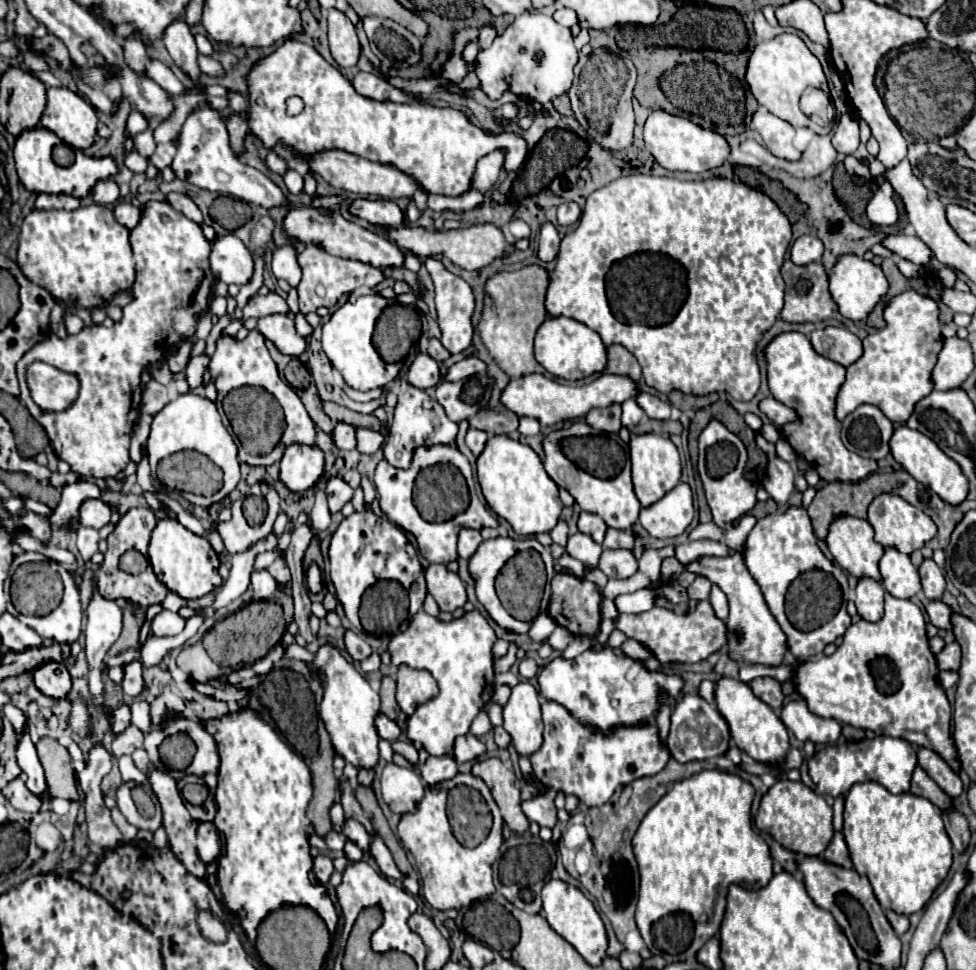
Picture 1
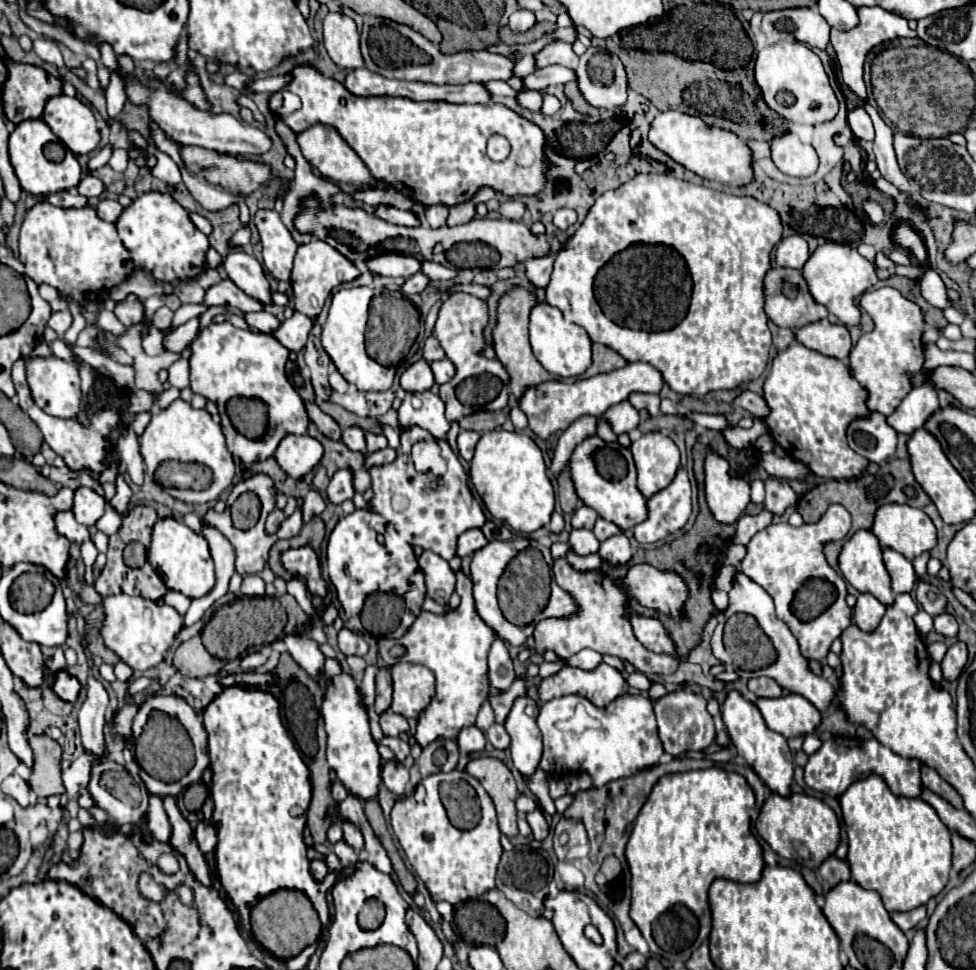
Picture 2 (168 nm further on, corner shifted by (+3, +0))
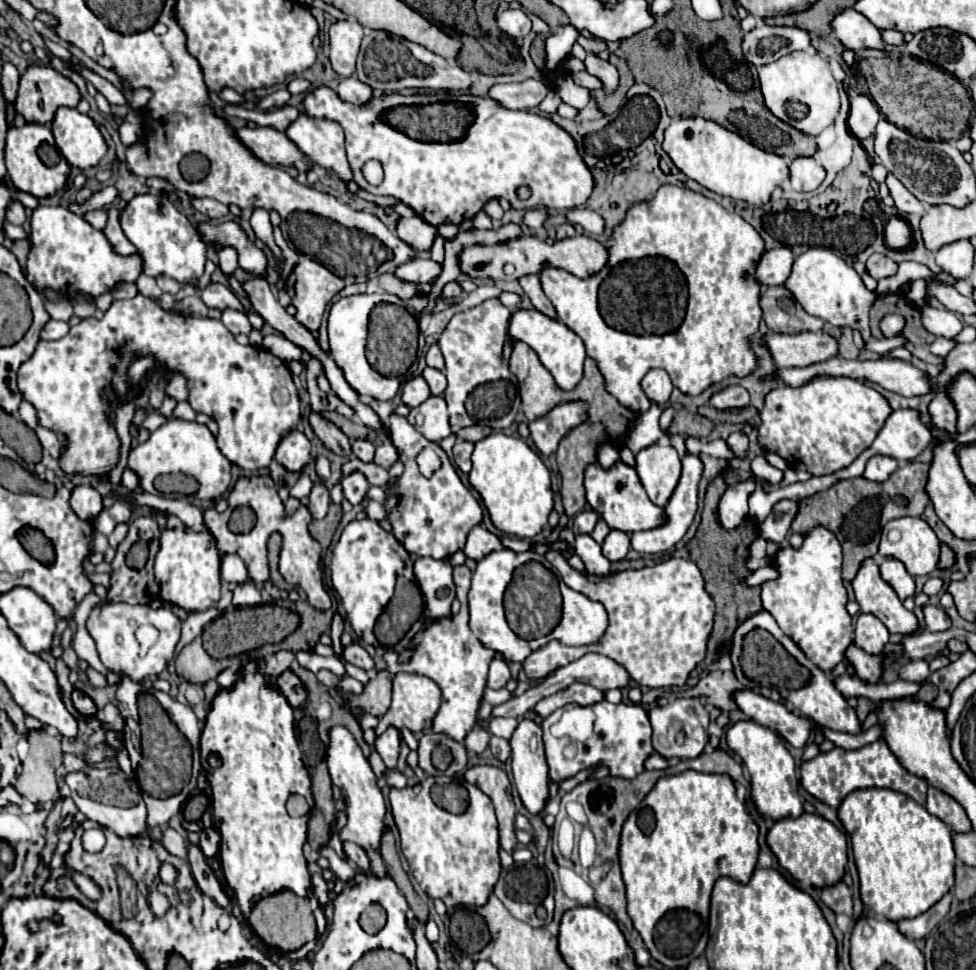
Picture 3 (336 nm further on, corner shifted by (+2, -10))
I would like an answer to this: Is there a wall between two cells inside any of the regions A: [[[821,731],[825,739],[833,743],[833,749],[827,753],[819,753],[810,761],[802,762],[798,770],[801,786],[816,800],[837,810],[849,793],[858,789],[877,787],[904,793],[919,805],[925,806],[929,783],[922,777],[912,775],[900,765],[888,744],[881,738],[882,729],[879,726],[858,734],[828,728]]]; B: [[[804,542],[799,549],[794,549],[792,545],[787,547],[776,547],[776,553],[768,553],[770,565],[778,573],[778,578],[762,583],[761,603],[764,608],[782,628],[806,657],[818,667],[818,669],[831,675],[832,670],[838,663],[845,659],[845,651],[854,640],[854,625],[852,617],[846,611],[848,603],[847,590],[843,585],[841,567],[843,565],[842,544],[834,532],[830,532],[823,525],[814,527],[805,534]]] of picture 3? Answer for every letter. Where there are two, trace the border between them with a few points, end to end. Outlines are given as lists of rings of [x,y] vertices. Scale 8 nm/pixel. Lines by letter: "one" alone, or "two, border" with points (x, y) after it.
A: two, border (880, 738), (878, 737), (860, 748), (846, 749), (834, 746)
B: one

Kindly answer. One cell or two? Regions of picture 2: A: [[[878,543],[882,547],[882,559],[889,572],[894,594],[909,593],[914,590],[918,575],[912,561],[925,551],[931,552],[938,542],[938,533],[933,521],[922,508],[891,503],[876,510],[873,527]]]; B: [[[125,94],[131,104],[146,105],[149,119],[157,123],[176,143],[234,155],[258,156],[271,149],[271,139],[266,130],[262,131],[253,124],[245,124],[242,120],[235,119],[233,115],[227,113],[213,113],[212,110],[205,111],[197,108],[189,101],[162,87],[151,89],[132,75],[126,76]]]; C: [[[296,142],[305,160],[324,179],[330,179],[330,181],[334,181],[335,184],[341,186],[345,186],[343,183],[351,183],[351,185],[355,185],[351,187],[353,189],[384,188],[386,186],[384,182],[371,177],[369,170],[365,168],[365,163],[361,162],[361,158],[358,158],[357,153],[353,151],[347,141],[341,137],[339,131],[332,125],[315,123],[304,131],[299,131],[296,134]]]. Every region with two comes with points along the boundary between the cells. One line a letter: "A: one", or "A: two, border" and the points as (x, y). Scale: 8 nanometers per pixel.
A: two, border (882, 549), (885, 547), (893, 548), (911, 562)
B: one
C: one

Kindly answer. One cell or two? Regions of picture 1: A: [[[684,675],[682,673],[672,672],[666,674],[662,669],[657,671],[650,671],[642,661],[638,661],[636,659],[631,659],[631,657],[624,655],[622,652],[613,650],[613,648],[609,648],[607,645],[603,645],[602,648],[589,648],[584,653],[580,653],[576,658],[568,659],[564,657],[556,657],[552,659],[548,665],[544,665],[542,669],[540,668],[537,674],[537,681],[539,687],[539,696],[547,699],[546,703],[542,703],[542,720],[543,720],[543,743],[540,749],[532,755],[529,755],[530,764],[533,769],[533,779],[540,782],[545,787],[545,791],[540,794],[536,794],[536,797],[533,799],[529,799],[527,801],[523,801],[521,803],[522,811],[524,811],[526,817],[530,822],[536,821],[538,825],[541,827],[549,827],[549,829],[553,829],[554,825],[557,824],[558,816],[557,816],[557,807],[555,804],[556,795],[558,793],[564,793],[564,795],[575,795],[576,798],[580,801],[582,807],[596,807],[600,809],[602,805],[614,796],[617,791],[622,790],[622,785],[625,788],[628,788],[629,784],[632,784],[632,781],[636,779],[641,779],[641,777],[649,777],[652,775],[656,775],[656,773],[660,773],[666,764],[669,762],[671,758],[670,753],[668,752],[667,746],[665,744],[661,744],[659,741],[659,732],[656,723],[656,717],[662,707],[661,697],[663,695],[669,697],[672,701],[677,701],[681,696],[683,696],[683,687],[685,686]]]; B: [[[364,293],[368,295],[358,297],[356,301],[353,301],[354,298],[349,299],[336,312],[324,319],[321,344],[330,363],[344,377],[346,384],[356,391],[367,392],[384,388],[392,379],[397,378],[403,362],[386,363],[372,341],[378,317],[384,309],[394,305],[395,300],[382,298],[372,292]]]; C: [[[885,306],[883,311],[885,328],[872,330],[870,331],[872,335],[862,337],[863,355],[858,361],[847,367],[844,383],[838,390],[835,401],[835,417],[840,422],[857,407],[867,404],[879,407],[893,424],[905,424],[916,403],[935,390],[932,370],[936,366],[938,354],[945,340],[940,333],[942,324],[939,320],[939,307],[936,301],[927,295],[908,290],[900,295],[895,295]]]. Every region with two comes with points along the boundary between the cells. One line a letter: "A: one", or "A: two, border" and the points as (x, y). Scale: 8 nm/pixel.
A: two, border (548, 701), (558, 702), (582, 724), (604, 735), (611, 735), (620, 726), (656, 727)
B: one
C: one

